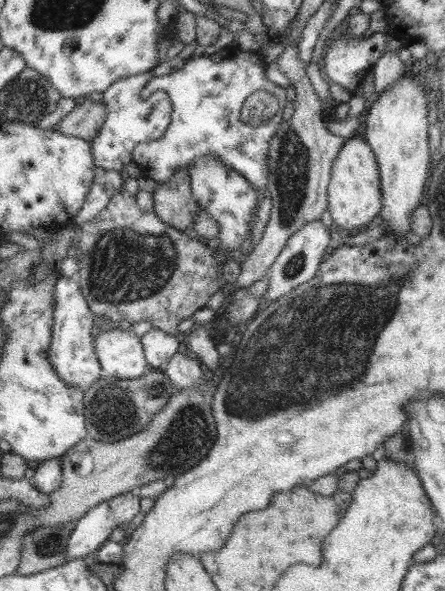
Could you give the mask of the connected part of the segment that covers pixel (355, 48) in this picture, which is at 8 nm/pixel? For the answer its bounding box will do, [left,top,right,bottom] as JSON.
[321,31,388,100]

